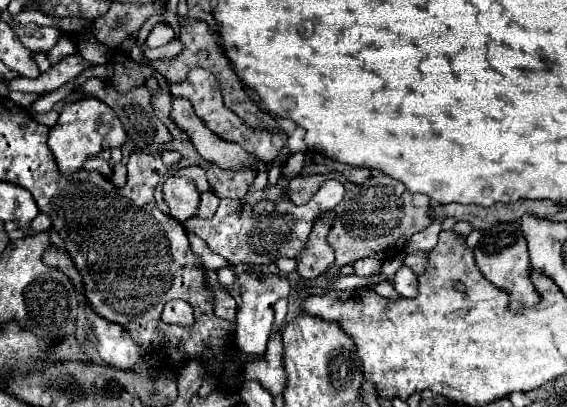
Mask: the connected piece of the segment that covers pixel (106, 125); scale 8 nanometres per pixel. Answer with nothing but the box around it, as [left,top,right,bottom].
[48,98,126,174]

